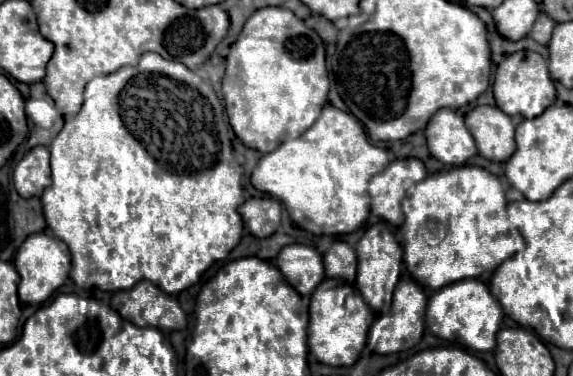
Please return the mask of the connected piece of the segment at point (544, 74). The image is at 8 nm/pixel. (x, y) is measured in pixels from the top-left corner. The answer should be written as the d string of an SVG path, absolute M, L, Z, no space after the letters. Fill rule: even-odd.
M519 51L513 55L507 55L503 63L495 69L495 81L493 81L493 95L497 101L497 107L507 115L521 115L525 119L541 115L549 105L555 103L555 85L549 77L547 61L533 51Z

